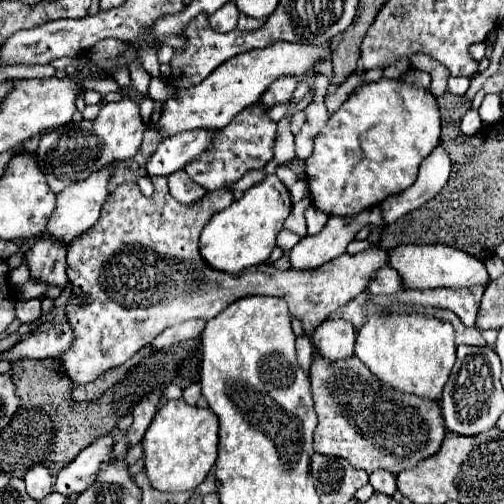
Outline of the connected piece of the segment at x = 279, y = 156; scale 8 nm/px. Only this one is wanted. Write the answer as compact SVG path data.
M287 114L285 118L279 120L279 130L277 130L277 140L275 140L274 147L274 158L273 160L265 166L264 170L266 174L274 174L275 168L277 165L280 165L282 162L289 162L293 160L295 156L295 148L293 148L293 134L289 130L289 122L291 122L291 116L293 114Z

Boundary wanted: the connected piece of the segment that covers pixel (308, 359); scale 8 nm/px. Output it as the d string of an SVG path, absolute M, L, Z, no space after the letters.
M309 336L297 338L297 360L299 360L301 368L309 374L309 366L313 362L313 346L309 342Z

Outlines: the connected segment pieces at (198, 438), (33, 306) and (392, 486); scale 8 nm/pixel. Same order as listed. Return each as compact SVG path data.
M169 400L153 418L143 438L145 470L153 488L183 492L199 486L217 460L219 420L211 408L189 406L185 400Z
M31 298L31 300L17 300L15 304L17 318L21 322L33 322L41 314L41 298Z
M385 470L373 472L369 476L369 482L375 488L375 492L383 492L383 494L393 496L393 492L397 490L397 476L391 474L391 472L385 472Z

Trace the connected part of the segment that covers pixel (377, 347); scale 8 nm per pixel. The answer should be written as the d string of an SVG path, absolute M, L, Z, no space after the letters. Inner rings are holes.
M417 314L369 316L367 324L357 332L355 356L381 380L381 384L405 394L421 396L423 400L439 402L455 364L453 326Z

